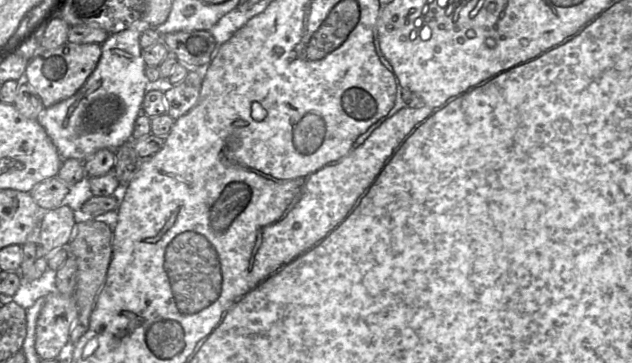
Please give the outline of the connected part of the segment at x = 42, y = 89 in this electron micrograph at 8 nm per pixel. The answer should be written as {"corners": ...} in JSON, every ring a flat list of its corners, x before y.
{"corners":[[66,42,58,48,40,49,29,60,24,73,24,82,27,82,39,95,45,108,66,100,73,96,86,82,95,70,102,54,99,44,75,44]]}

